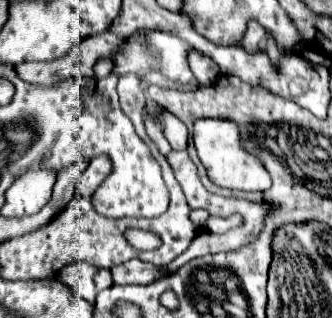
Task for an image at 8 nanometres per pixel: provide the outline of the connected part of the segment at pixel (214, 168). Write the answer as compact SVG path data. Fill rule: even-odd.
M199 119L193 127L193 142L200 162L206 168L208 178L222 188L244 190L244 192L264 192L270 188L270 174L264 164L240 146L240 132L235 122L223 119ZM230 144L232 150L230 152Z

